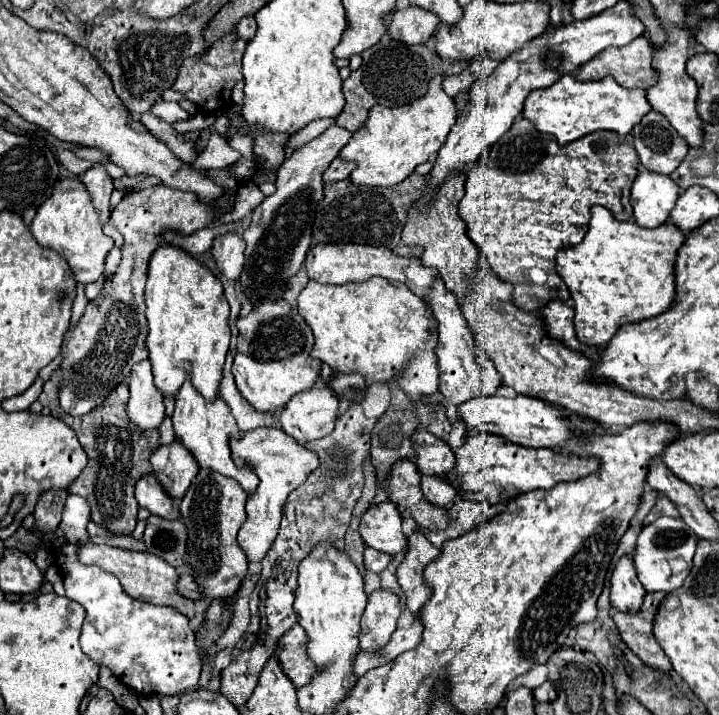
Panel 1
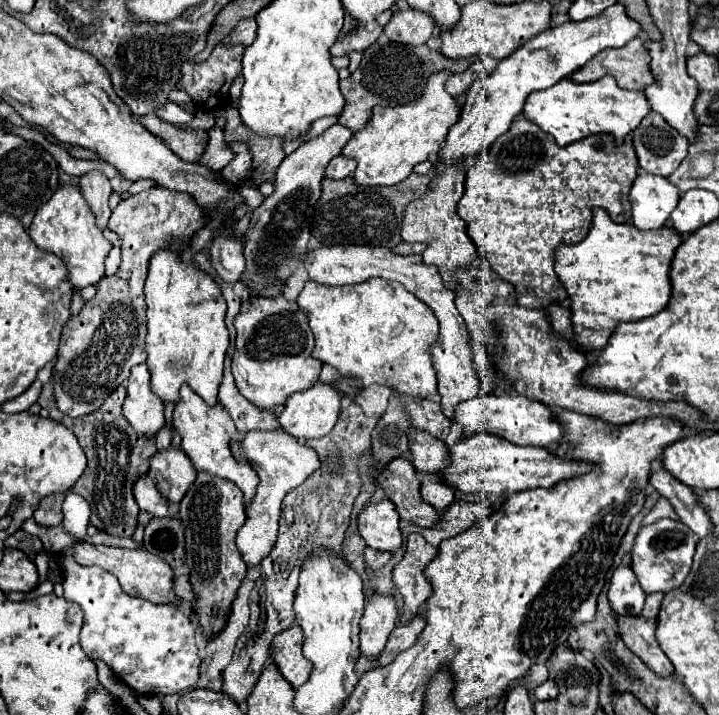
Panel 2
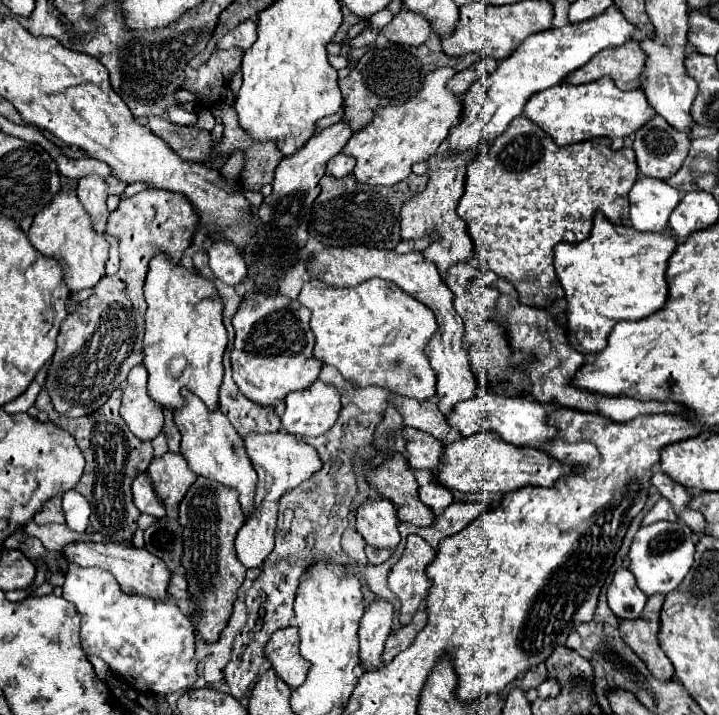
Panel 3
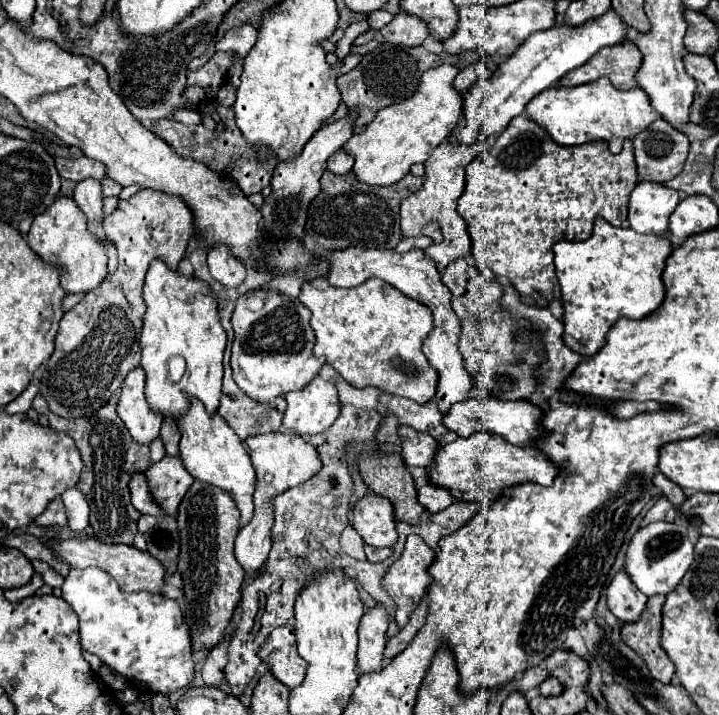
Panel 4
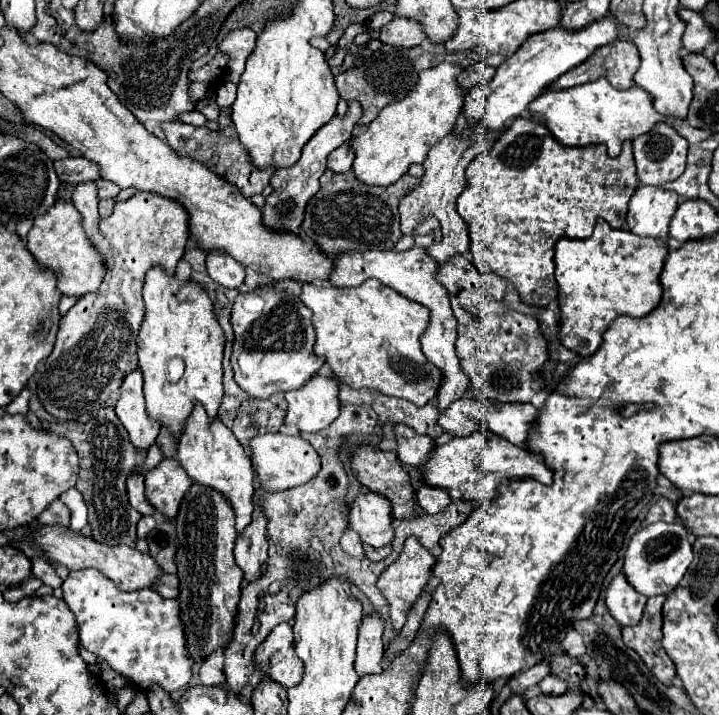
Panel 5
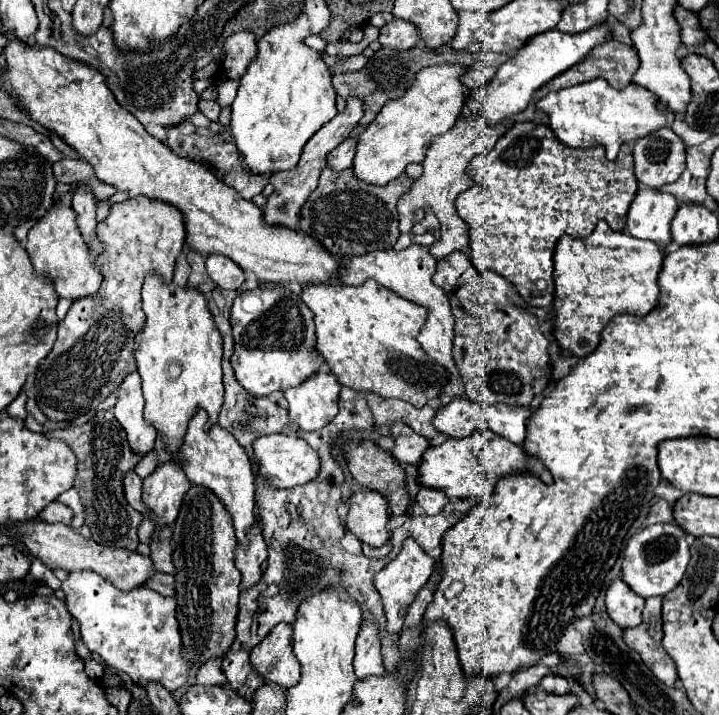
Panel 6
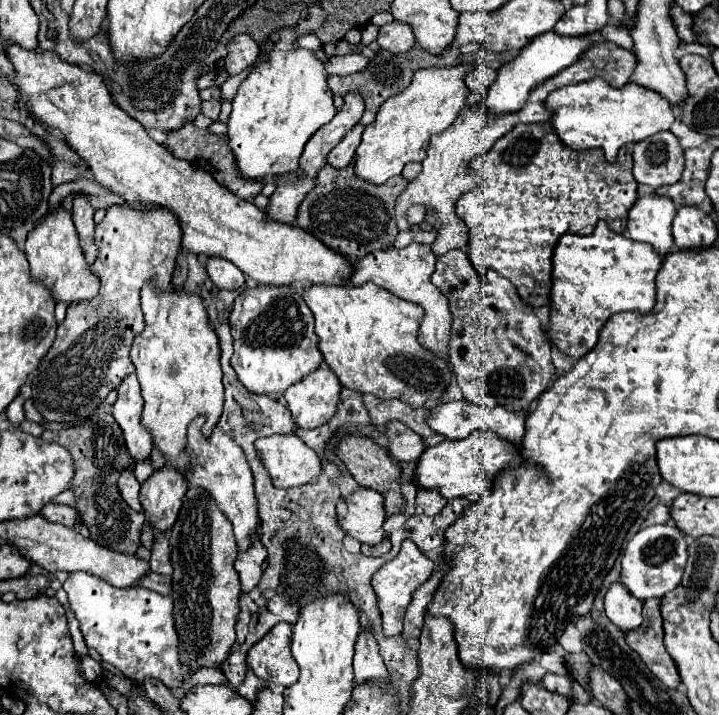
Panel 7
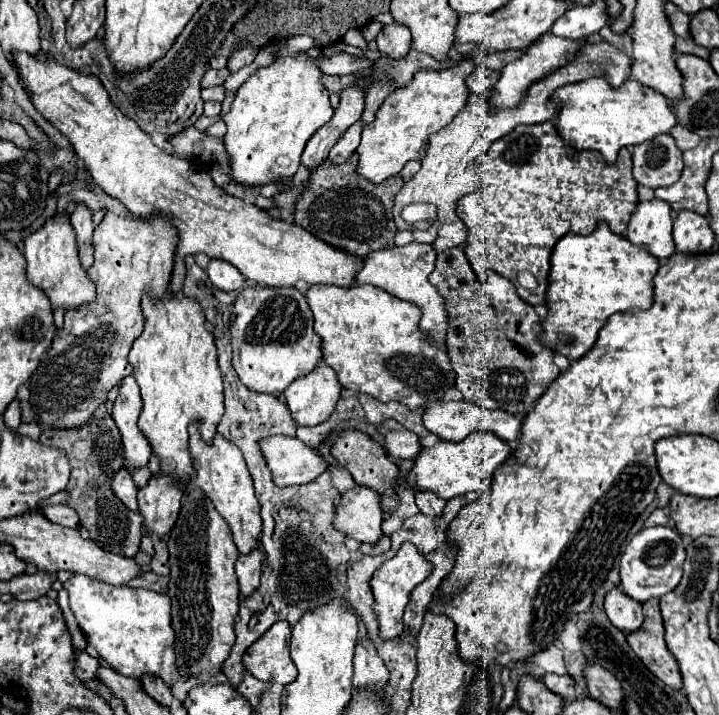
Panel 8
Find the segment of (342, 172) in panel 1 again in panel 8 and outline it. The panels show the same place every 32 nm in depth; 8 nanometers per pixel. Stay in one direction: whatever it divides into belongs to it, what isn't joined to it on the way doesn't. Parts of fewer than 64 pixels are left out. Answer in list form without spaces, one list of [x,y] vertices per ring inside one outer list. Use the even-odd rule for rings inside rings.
[[[360,120],[356,124],[352,124],[352,128],[348,128],[348,132],[344,132],[344,136],[340,136],[340,140],[332,146],[328,158],[336,164],[342,164],[358,148],[362,128],[364,128],[364,124]]]

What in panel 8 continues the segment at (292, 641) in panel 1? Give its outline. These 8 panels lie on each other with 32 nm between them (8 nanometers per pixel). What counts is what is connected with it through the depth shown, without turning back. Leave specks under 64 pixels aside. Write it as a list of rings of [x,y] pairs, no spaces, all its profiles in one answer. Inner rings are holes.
[[[280,620],[268,628],[266,636],[256,640],[242,656],[244,668],[258,680],[286,686],[296,678],[296,666],[290,660],[290,624]]]

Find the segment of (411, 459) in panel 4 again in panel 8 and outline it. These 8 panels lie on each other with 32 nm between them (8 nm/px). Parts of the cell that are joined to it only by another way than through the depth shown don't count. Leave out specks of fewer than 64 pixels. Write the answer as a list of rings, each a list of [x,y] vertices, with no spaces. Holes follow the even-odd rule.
[[[384,420],[384,424],[378,428],[380,436],[384,436],[384,450],[390,458],[416,458],[420,452],[418,436],[396,420]]]

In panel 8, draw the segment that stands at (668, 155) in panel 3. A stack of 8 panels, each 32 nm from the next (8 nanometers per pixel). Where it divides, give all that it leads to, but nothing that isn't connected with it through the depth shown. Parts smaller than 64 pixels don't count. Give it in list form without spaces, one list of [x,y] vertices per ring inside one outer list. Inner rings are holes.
[[[662,134],[654,140],[634,146],[632,162],[634,180],[650,188],[672,186],[684,168],[682,152],[670,134]]]

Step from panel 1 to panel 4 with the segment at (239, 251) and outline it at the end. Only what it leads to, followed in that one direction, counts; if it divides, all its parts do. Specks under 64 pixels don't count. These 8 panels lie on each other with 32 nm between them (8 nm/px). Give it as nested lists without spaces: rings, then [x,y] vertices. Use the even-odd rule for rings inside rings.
[[[214,246],[208,250],[208,270],[214,280],[228,288],[236,288],[246,278],[244,264],[232,256],[226,246]]]

